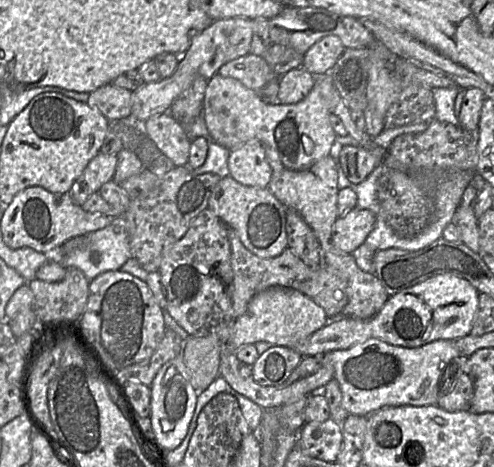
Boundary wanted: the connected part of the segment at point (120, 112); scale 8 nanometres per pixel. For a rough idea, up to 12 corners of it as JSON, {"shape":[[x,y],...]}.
{"shape":[[106,84],[90,107],[110,122],[131,117],[133,92]]}

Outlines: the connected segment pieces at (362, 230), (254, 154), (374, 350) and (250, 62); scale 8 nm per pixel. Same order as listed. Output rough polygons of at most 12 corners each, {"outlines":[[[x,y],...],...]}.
{"outlines":[[[356,206],[334,223],[333,245],[346,254],[365,243],[376,214]],[[250,140],[232,149],[233,179],[268,188],[273,175],[265,148]],[[371,338],[324,357],[344,409],[437,405],[461,356]],[[247,54],[217,72],[255,92],[277,76],[261,57]]]}

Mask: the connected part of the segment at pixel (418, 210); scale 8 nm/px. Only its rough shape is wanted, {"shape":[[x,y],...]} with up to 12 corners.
{"shape":[[437,119],[393,139],[378,199],[398,236],[455,209],[478,128]]}

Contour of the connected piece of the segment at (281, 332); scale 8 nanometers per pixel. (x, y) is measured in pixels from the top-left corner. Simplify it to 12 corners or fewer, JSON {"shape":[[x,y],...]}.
{"shape":[[302,292],[257,293],[223,346],[293,348],[329,321]]}

